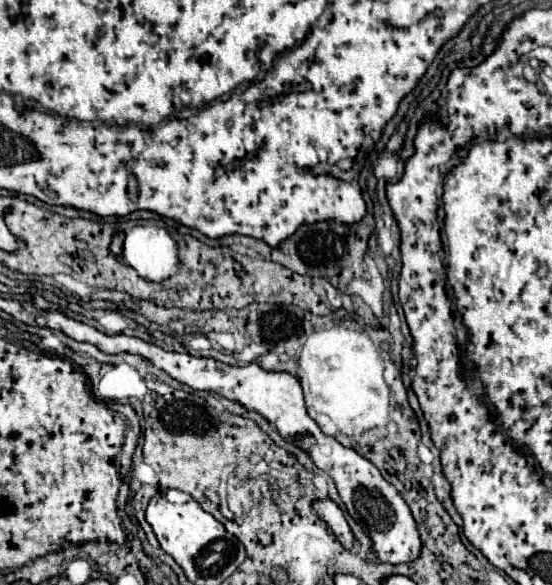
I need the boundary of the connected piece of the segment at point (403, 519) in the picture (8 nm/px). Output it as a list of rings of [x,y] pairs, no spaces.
[[[43,312],[43,328],[51,328],[57,332],[63,332],[65,336],[77,340],[77,342],[87,342],[97,346],[101,352],[107,354],[119,354],[119,352],[131,352],[139,354],[147,360],[151,360],[157,368],[165,370],[171,378],[187,384],[193,390],[209,390],[215,394],[221,394],[229,400],[241,402],[245,408],[259,412],[265,416],[277,432],[291,444],[303,448],[319,466],[323,472],[327,472],[347,508],[351,518],[365,528],[365,532],[371,536],[375,552],[381,562],[387,564],[405,564],[417,560],[421,554],[421,538],[419,538],[419,526],[411,514],[411,508],[405,504],[403,496],[381,476],[377,466],[373,466],[369,460],[359,456],[353,448],[345,448],[339,444],[335,438],[325,436],[321,428],[315,424],[313,418],[305,412],[305,402],[303,402],[303,392],[291,374],[285,372],[265,372],[259,368],[259,364],[247,364],[247,366],[229,366],[223,362],[217,362],[213,358],[195,358],[189,354],[177,354],[177,352],[165,352],[153,344],[147,344],[139,338],[129,338],[125,334],[103,334],[83,322],[71,320],[59,312]]]

